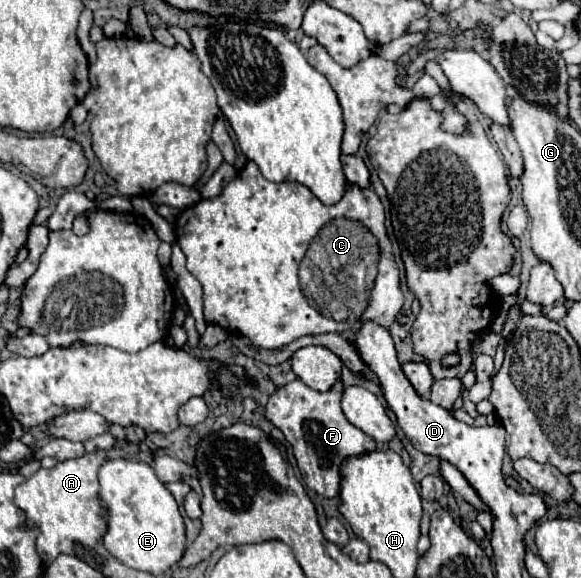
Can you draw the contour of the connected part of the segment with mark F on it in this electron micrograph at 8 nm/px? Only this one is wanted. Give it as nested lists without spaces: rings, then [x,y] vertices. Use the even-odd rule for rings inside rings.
[[[342,379],[334,383],[334,387],[326,393],[314,391],[302,381],[292,381],[270,395],[266,405],[266,419],[284,433],[286,441],[294,449],[294,457],[298,461],[298,469],[302,473],[304,483],[314,489],[322,497],[336,497],[340,491],[340,463],[350,455],[362,455],[372,451],[376,443],[358,427],[354,427],[340,409],[344,385]]]

